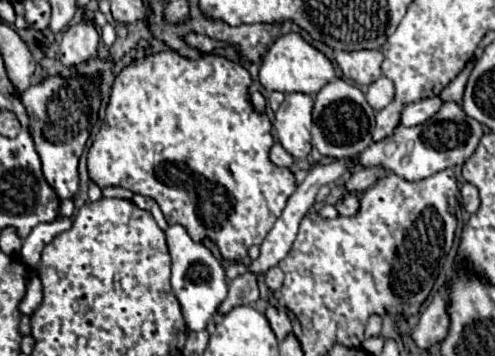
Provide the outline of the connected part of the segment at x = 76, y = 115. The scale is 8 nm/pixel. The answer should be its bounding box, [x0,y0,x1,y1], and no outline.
[21,76,101,198]

